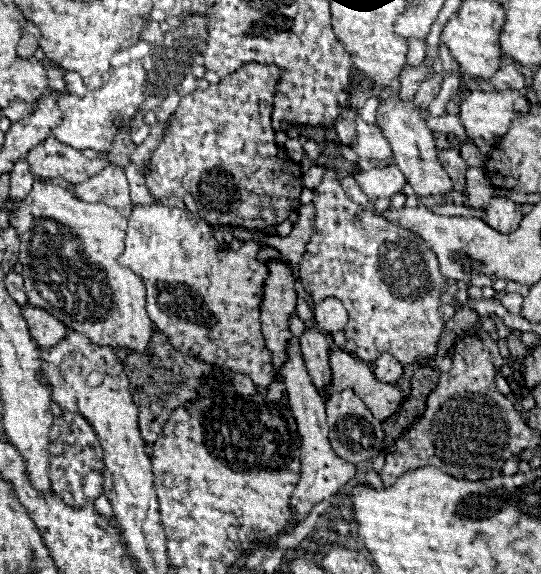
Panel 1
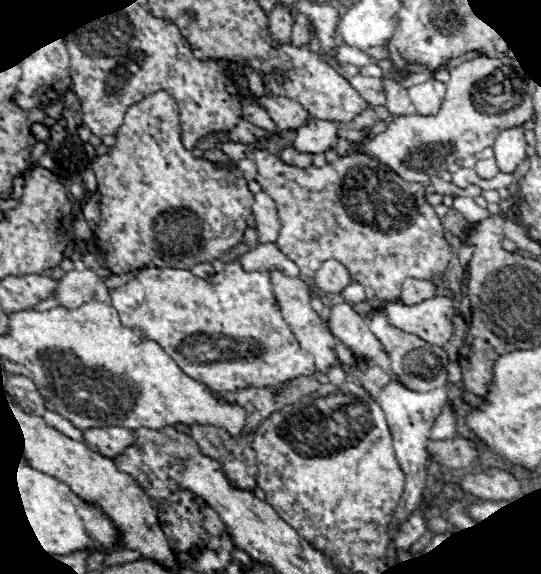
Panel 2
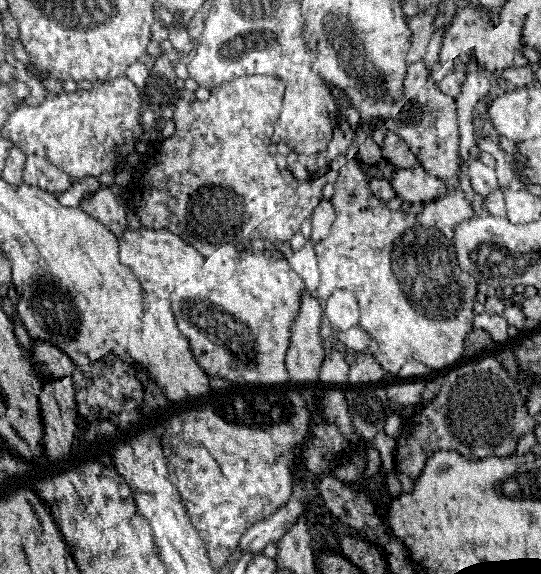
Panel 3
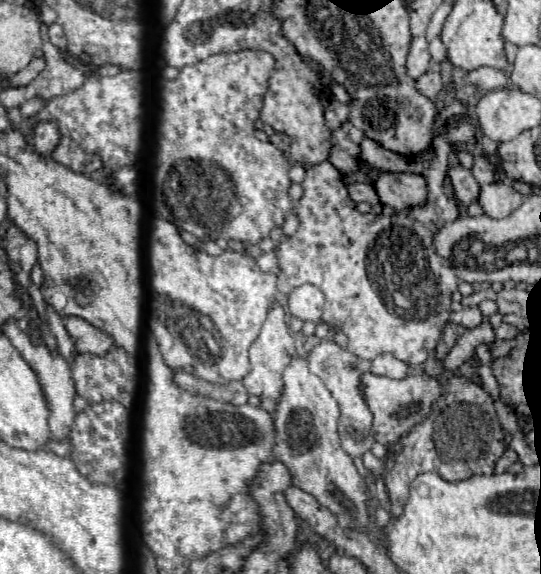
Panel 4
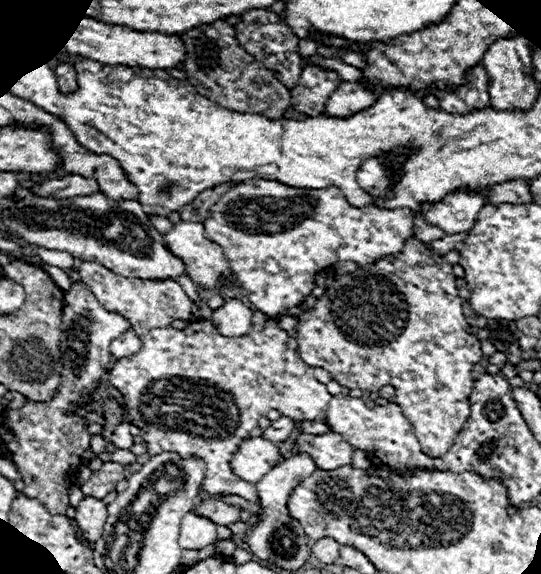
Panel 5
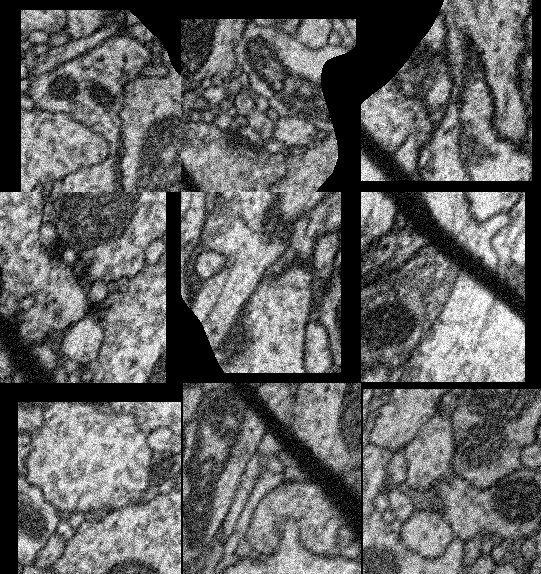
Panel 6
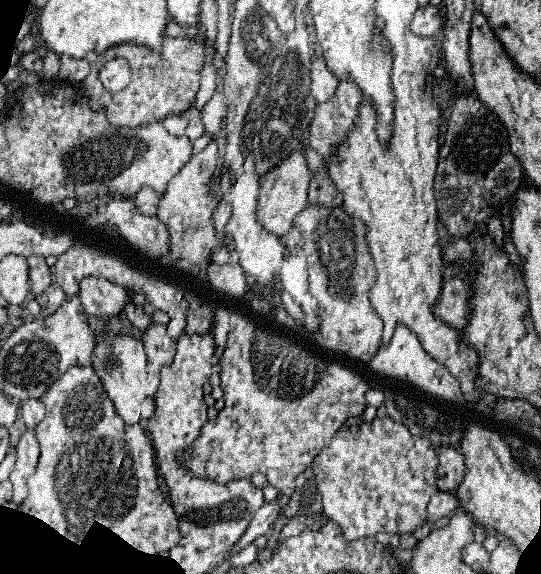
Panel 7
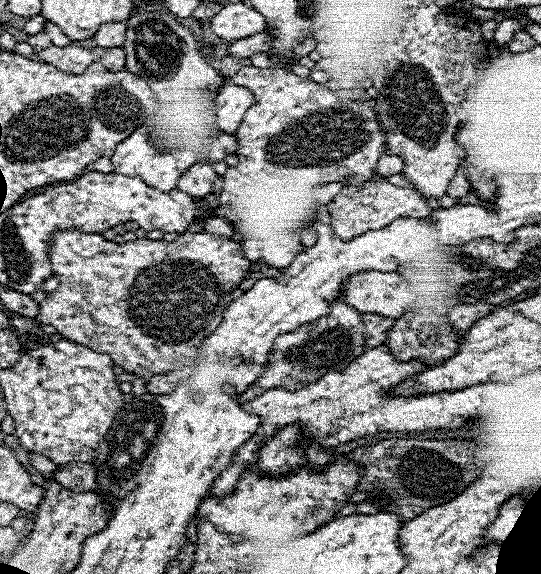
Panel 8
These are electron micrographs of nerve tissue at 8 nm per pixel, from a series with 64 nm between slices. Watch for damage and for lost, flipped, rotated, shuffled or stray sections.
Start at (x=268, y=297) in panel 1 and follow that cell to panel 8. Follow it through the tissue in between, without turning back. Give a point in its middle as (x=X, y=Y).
(x=388, y=294)

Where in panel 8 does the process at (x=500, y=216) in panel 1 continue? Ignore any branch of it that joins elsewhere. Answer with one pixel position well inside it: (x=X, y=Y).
(x=234, y=21)

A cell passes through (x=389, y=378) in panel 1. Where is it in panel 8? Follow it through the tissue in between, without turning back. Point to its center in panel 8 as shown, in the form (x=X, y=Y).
(x=391, y=165)

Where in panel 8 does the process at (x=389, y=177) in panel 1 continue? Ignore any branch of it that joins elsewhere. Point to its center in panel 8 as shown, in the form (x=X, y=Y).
(x=230, y=107)

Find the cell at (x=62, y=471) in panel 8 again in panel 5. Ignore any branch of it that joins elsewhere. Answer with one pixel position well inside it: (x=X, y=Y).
(x=516, y=192)

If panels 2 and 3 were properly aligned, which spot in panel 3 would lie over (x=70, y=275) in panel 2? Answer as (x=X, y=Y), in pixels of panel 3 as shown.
(x=97, y=190)

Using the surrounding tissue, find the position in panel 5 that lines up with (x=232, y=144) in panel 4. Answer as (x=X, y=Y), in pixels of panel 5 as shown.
(x=390, y=366)

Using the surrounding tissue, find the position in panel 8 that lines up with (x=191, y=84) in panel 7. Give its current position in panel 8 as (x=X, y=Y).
(x=495, y=196)

